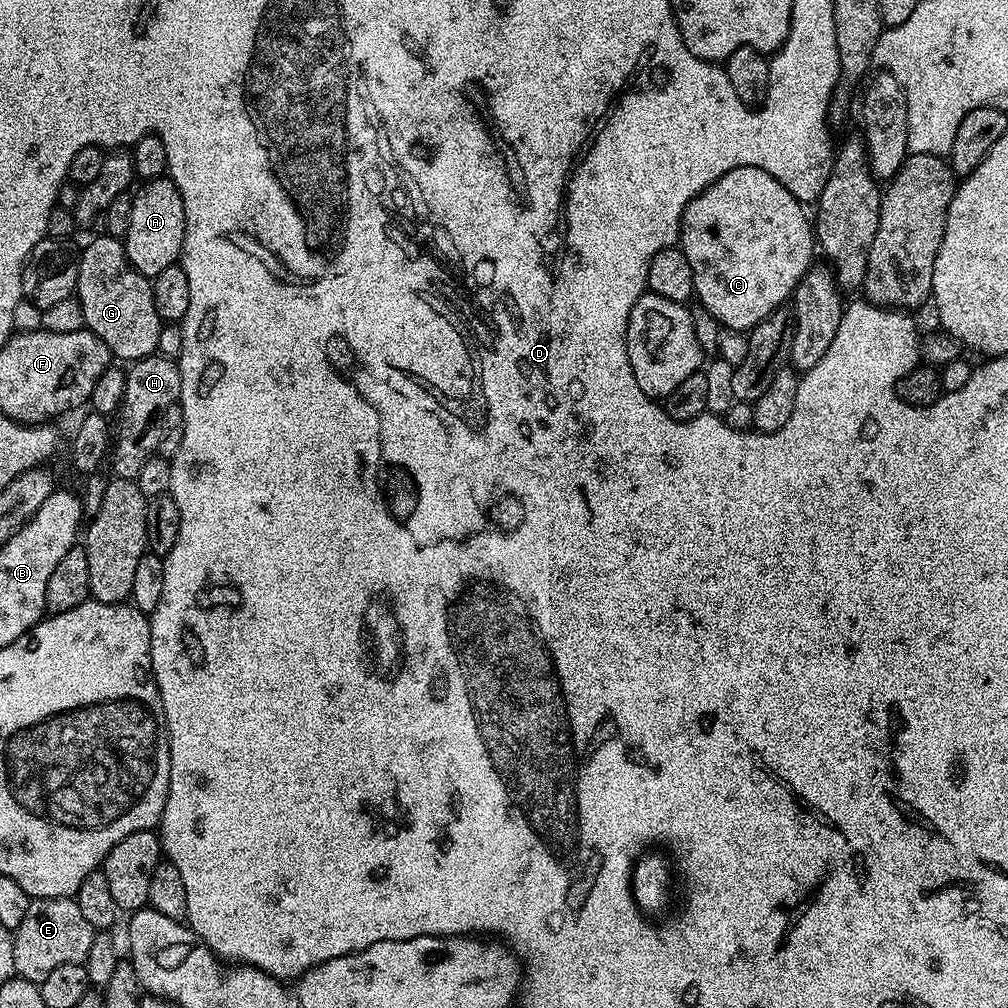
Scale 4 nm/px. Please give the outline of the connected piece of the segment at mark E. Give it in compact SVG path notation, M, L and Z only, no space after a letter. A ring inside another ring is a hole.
M33 899L26 910L26 918L22 918L22 926L14 930L12 937L15 975L39 982L58 966L83 964L90 954L93 935L94 929L86 922L82 910L78 910L75 899Z

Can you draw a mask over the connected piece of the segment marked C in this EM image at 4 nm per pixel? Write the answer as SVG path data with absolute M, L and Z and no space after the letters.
M742 166L730 170L730 174L724 174L722 178L718 178L718 182L714 182L706 190L702 190L702 194L698 194L688 203L682 214L678 247L681 252L686 254L686 262L690 262L690 271L694 274L695 299L702 306L706 306L706 310L710 310L710 314L714 314L714 318L719 322L721 329L747 333L755 324L766 319L774 309L785 307L789 303L792 293L796 291L798 282L814 264L814 260L812 260L814 224L809 213L807 216L804 212L807 212L805 205L796 200L794 194L790 194L790 190L786 190L786 186L782 186L782 182L778 182L778 178L774 178L770 174L766 174L766 170L754 166Z

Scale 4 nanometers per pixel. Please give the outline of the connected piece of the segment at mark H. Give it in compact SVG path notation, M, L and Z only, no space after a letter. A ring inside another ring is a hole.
M153 354L135 361L126 371L126 394L120 403L118 419L120 428L115 429L114 443L110 449L110 468L113 477L134 480L142 474L142 466L157 455L160 447L160 416L166 406L177 403L182 390L180 365L168 356Z

